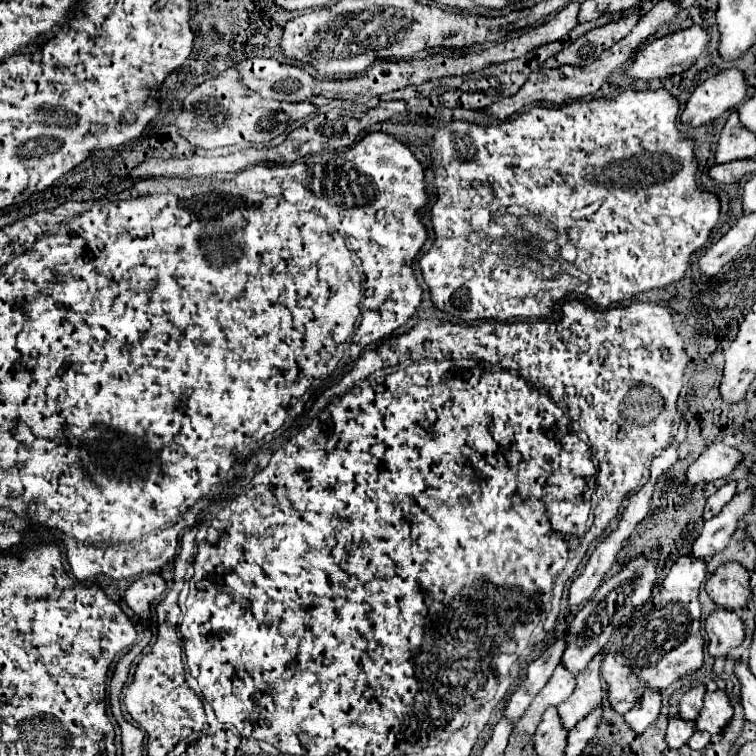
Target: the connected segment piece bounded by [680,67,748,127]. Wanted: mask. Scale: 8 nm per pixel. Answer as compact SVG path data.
M724 69L694 89L680 119L694 127L710 123L724 111L740 105L746 97L746 87L744 71Z

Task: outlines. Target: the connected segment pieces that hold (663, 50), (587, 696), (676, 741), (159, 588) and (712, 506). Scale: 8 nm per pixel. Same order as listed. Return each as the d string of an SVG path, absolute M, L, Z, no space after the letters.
M692 25L688 29L674 31L670 35L664 35L660 39L654 39L654 41L642 45L636 53L634 65L626 71L626 75L632 79L644 79L644 81L664 79L666 75L678 75L678 73L686 71L688 67L692 67L694 61L706 51L708 45L710 45L710 33L702 25Z
M586 667L578 673L574 693L558 705L558 713L568 729L584 719L602 699L602 671L598 667Z
M670 719L668 731L666 731L666 743L672 749L680 749L680 747L688 745L688 737L692 737L692 733L694 733L694 725L690 721Z
M152 573L146 577L136 579L128 589L126 589L126 605L136 613L136 615L146 615L150 617L150 607L152 603L164 593L166 581Z
M730 481L726 483L724 487L720 487L714 495L708 497L706 501L706 507L704 507L704 519L710 519L710 517L716 517L722 507L736 495L736 481Z

